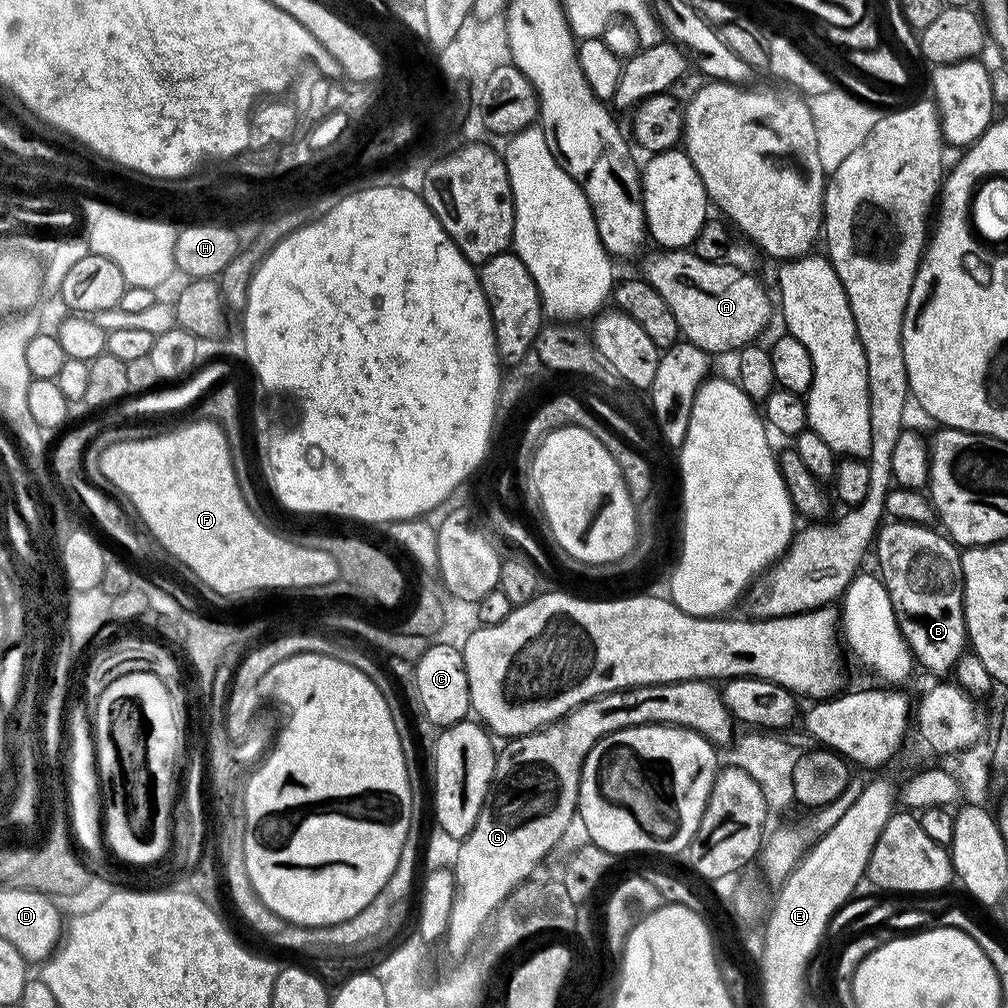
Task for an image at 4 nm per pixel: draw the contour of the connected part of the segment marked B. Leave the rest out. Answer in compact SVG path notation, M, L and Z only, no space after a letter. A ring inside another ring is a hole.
M893 519L891 522L884 522L880 525L874 541L874 554L876 550L876 560L880 563L880 572L878 571L879 579L884 581L884 589L888 591L888 597L892 603L892 609L896 615L896 621L900 627L902 638L908 644L911 650L915 663L920 664L928 672L933 672L936 678L944 678L944 676L955 669L957 662L961 656L965 655L966 645L968 642L968 631L966 630L966 622L964 621L964 586L962 584L962 570L960 569L960 553L961 549L953 544L951 539L943 531L935 532L932 526L928 524L912 524L908 520Z

